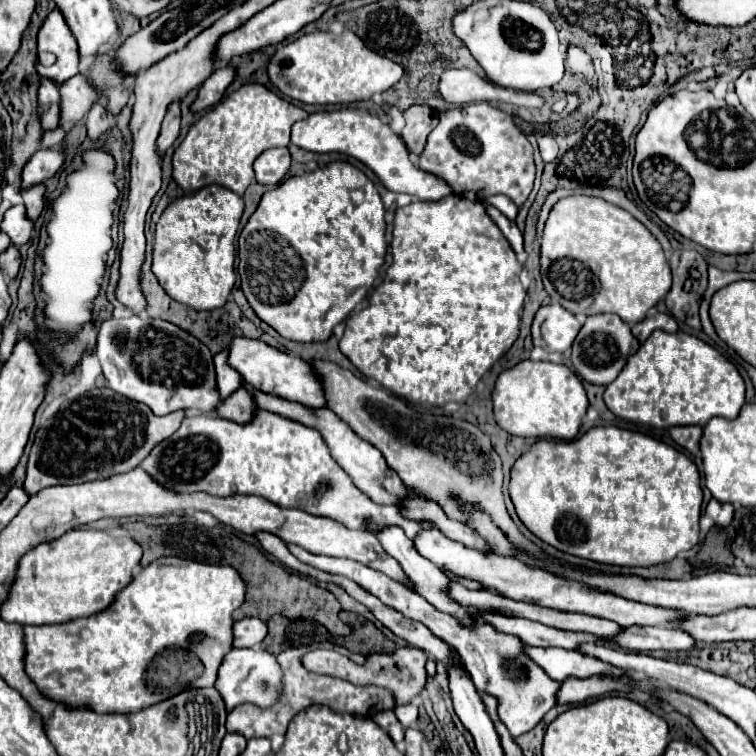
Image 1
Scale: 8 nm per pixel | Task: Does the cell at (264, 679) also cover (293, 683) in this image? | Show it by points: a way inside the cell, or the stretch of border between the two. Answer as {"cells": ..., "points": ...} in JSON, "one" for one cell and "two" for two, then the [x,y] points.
{"cells":"two","points":[[227,712],[232,712],[236,707],[245,704],[259,707],[259,710],[268,710],[280,701],[283,688],[283,669],[278,663],[277,656]]}

